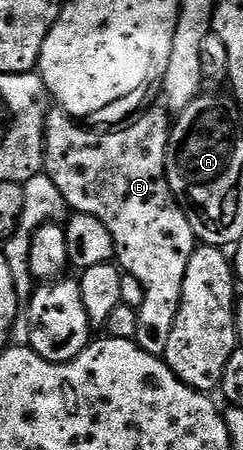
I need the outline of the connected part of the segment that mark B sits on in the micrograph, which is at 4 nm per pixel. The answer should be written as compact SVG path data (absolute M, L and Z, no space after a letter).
M159 105L119 131L89 131L86 127L89 126L74 120L61 109L51 110L47 114L44 173L55 183L71 212L100 217L100 221L108 225L117 266L125 274L136 277L144 289L144 305L138 307L138 328L134 342L144 349L144 353L165 356L184 289L184 273L188 273L188 261L196 246L194 230L186 211L176 201L168 185L166 154L172 130L171 112Z

